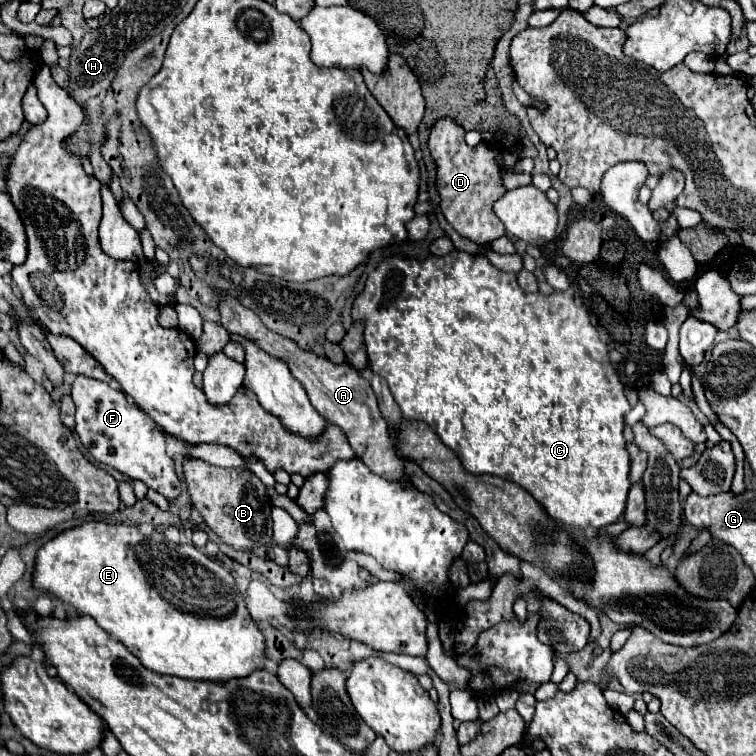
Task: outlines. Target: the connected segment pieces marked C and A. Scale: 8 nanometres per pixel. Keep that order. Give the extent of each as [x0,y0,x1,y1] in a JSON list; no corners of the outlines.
[[352,250,630,532],[220,296,406,480]]

